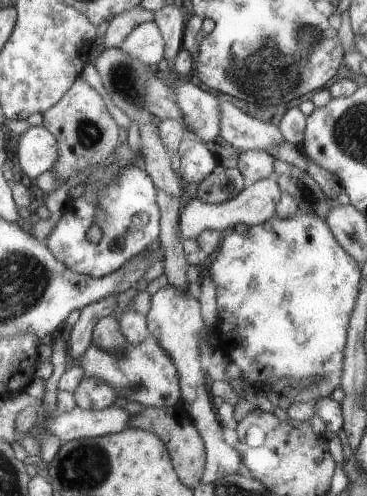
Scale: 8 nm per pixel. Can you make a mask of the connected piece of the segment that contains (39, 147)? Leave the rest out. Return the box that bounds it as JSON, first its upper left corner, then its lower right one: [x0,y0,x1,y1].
[17,125,58,180]

